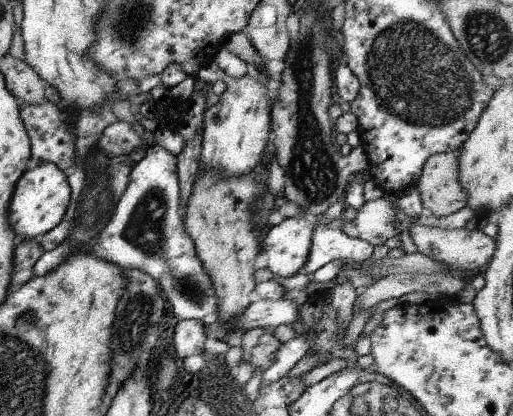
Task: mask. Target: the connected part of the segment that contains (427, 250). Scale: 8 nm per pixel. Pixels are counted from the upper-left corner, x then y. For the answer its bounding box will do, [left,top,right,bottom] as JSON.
[408,221,495,271]

